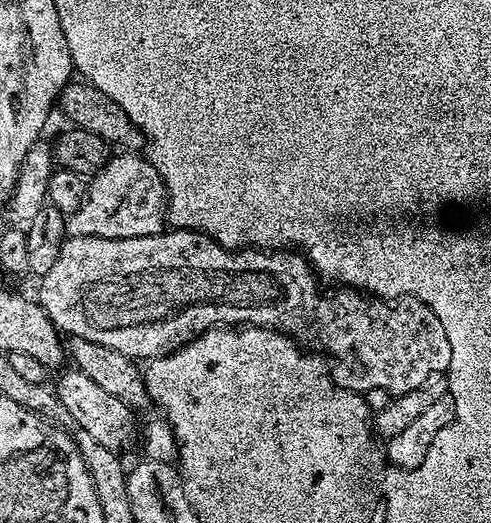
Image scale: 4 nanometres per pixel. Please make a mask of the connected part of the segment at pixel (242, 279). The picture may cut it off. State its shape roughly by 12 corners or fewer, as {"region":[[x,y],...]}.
{"region":[[67,237],[37,301],[136,361],[272,327],[350,391],[449,365],[408,295],[319,292],[291,249]]}

